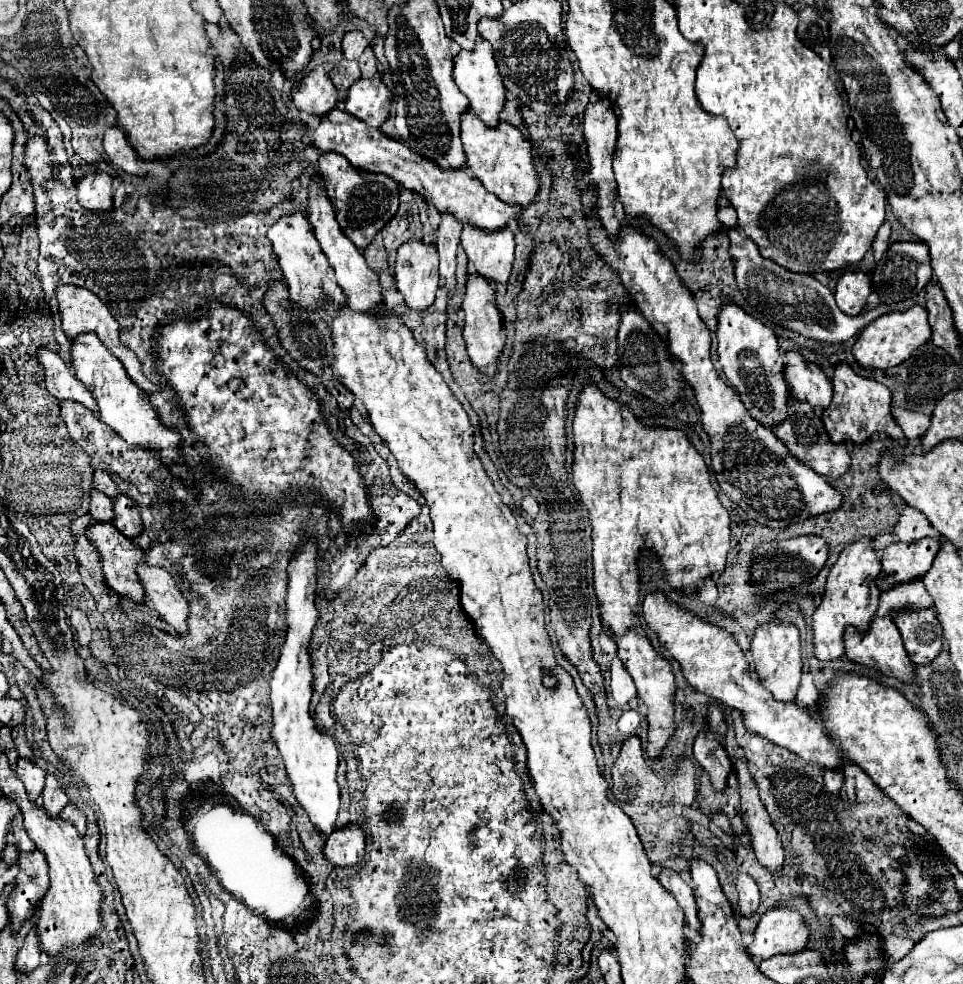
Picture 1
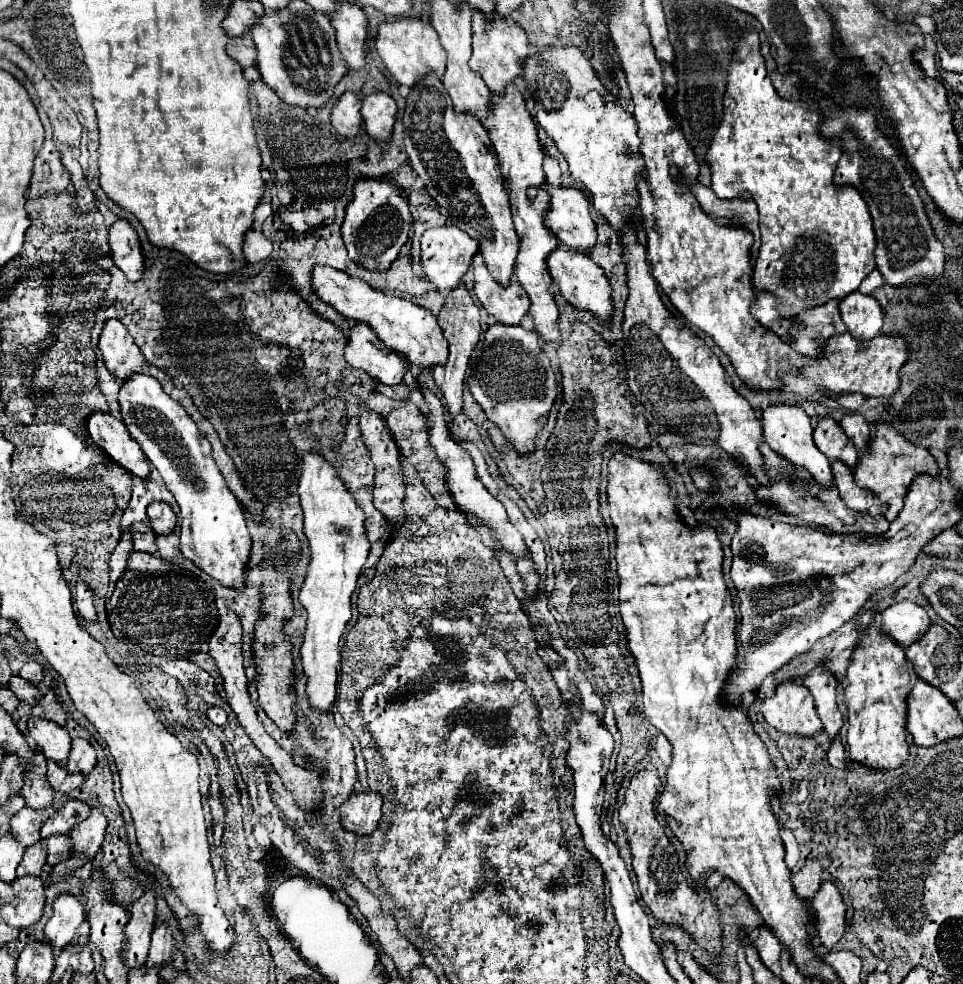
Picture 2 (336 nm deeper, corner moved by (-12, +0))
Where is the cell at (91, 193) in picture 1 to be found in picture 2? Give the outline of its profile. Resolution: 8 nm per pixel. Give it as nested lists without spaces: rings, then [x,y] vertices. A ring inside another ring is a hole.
[[[119,218],[109,228],[109,246],[111,246],[111,258],[117,268],[125,272],[129,280],[139,280],[143,276],[143,252],[137,238],[137,232],[133,226]]]

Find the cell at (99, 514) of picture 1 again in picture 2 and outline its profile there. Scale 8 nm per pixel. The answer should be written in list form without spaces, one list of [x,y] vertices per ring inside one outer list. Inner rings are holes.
[[[137,522],[135,526],[131,526],[131,538],[133,538],[133,548],[141,550],[141,552],[149,552],[155,554],[157,546],[155,546],[155,534],[151,530],[149,522]]]

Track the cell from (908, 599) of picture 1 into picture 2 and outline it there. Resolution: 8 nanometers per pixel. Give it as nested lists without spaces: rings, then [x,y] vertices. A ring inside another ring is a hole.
[[[903,600],[885,608],[881,614],[883,632],[889,634],[899,646],[909,646],[917,642],[929,630],[929,616],[923,606]]]

